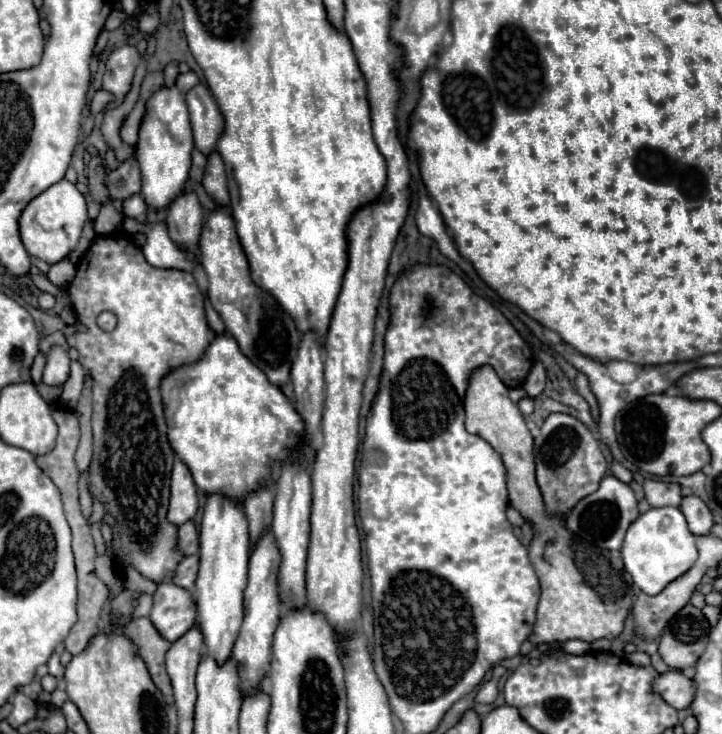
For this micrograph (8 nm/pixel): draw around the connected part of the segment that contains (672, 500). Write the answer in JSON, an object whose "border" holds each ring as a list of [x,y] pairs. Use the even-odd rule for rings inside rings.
{"border":[[[645,480],[643,482],[645,500],[651,506],[679,506],[681,502],[681,488],[675,482],[659,482],[659,480]]]}

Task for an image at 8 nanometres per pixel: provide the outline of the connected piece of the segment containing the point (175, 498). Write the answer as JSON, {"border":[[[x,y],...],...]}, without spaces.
{"border":[[[177,458],[171,476],[171,504],[167,518],[175,526],[181,526],[183,522],[191,520],[195,512],[197,512],[197,486],[193,482],[187,464]]]}

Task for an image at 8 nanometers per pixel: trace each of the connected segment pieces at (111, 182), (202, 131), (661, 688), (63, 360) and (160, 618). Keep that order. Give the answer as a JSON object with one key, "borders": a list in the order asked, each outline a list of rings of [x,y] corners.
{"borders":[[[[135,156],[125,160],[117,170],[107,174],[107,188],[111,192],[111,198],[117,200],[127,200],[133,194],[141,192],[141,178]]],[[[203,84],[191,88],[185,94],[185,102],[191,114],[195,148],[209,156],[215,150],[215,144],[223,132],[223,116],[219,112],[219,106],[209,88]]],[[[679,670],[661,674],[655,680],[655,690],[663,696],[665,702],[669,702],[677,710],[689,708],[695,698],[695,682]]],[[[53,346],[47,354],[47,364],[43,370],[43,382],[47,386],[63,386],[69,378],[69,356],[63,348]]],[[[163,582],[153,594],[151,622],[169,642],[179,640],[195,624],[193,594],[173,582]]]]}

